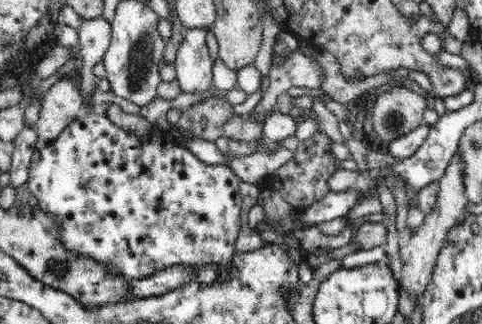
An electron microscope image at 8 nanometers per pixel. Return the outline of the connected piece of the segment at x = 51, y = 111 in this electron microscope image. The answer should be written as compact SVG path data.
M63 76L42 94L42 105L39 119L36 123L38 139L44 144L53 141L59 134L82 113L82 97L80 90L74 86L70 77Z

